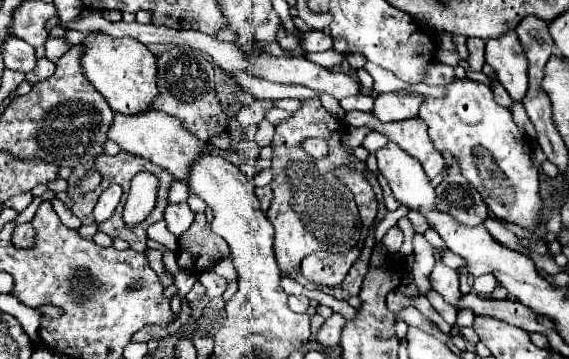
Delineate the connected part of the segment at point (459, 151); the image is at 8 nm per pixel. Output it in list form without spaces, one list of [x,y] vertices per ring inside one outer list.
[[[457,78],[455,82],[447,84],[445,88],[447,88],[447,96],[443,100],[425,96],[421,110],[419,110],[419,118],[423,118],[425,124],[429,126],[429,136],[433,140],[433,144],[441,152],[449,150],[459,160],[461,174],[475,186],[475,190],[481,194],[483,202],[495,214],[495,218],[513,222],[513,224],[523,226],[533,232],[541,224],[543,202],[539,196],[539,172],[531,160],[529,140],[515,126],[511,112],[493,100],[493,92],[487,84]]]

